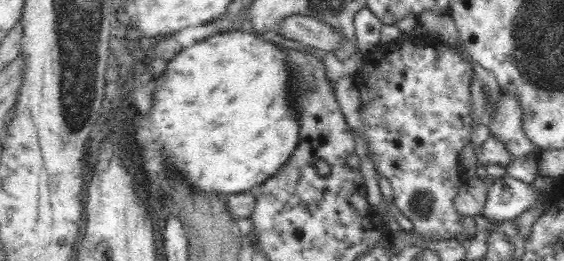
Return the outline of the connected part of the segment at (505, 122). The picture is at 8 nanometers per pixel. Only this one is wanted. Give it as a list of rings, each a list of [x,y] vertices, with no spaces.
[[[504,95],[499,115],[493,121],[491,133],[510,147],[513,156],[535,152],[527,139],[524,139],[523,129],[520,126],[519,102],[514,97]]]

